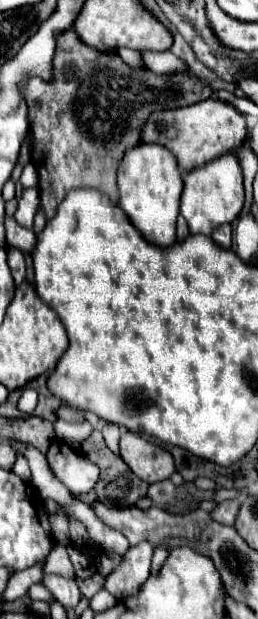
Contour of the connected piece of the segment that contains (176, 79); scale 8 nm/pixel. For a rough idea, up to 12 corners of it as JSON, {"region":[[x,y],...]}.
{"region":[[69,29],[25,87],[47,219],[69,189],[117,203],[151,113],[209,99]]}

